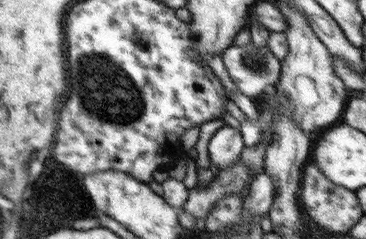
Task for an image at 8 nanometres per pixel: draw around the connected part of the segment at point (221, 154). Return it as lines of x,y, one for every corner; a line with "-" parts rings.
225,124
211,137
208,156
218,169
229,168
239,160
244,146
241,130

